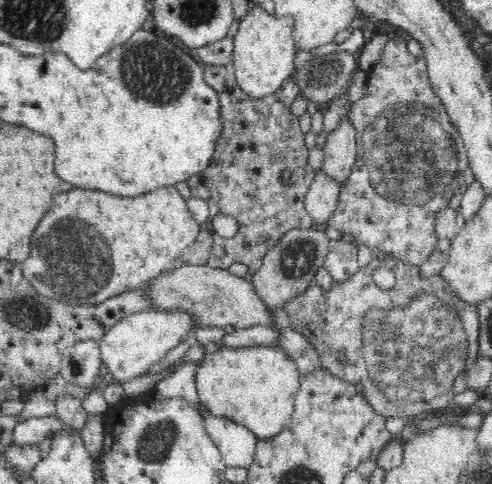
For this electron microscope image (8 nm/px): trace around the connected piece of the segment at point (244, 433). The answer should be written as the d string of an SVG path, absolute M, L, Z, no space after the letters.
M204 401L198 402L196 406L204 430L222 453L227 466L247 467L255 452L258 440L255 435L243 424L212 413L212 409Z

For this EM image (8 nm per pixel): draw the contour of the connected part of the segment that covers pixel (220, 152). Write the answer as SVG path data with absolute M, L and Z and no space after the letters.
M206 63L204 74L207 83L219 92L225 133L208 168L190 177L187 184L191 188L192 197L206 201L209 212L205 221L207 224L218 214L226 214L238 220L238 232L232 238L224 238L214 233L213 229L208 229L213 237L213 246L207 264L212 268L228 269L234 262L240 262L245 264L247 272L253 275L263 263L265 252L280 240L284 232L290 228L308 228L315 221L304 204L314 168L309 163L309 150L304 143L302 116L290 110L290 102L300 94L300 90L297 83L288 80L266 96L248 96L247 92L236 85L233 63Z

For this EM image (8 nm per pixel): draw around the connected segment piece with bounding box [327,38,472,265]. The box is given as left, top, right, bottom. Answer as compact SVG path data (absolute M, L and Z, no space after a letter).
M390 38L380 59L366 75L366 94L354 104L351 116L355 125L356 160L348 177L340 183L336 208L330 212L327 223L374 251L390 254L405 263L423 265L436 248L436 210L449 204L464 180L472 180L472 172L468 172L468 151L443 101L433 92L424 59L412 56L402 40Z

